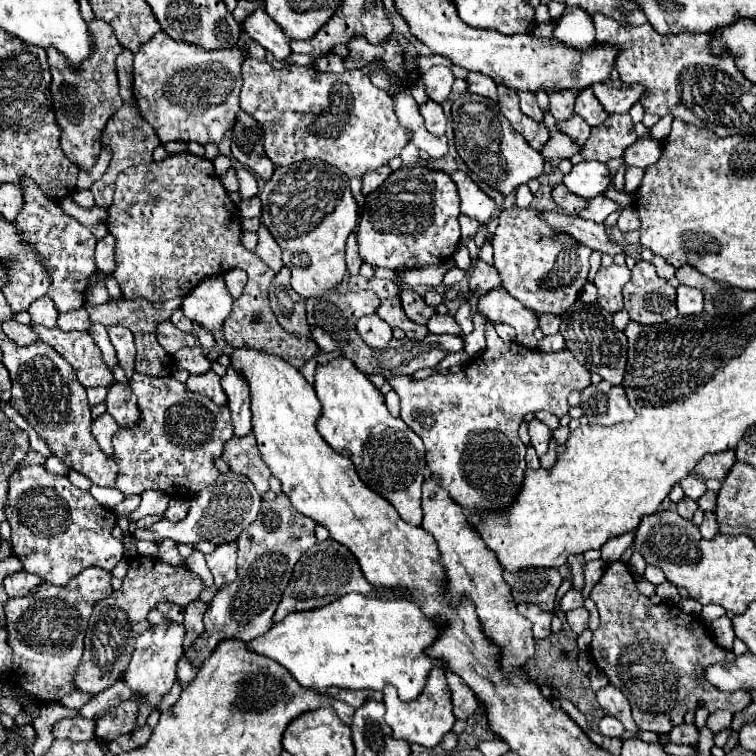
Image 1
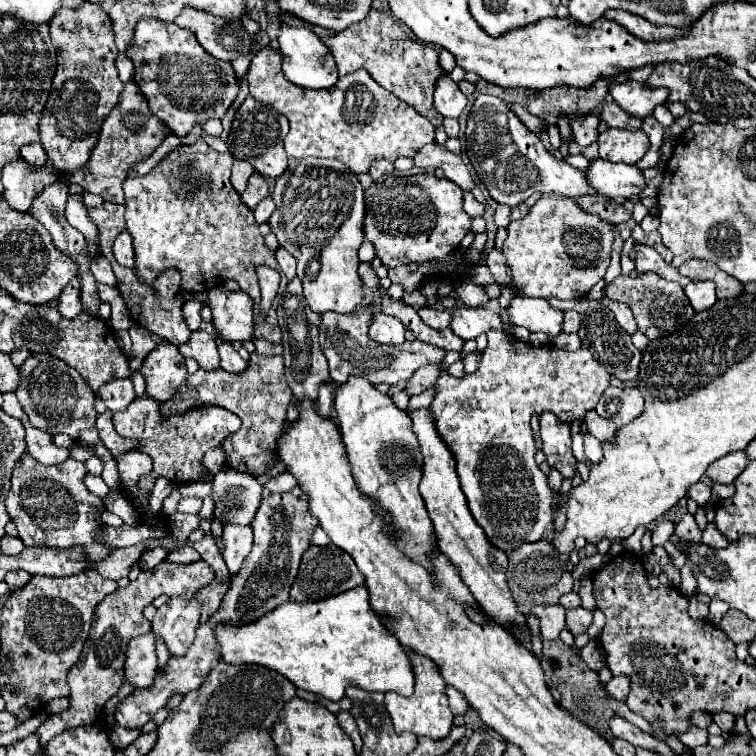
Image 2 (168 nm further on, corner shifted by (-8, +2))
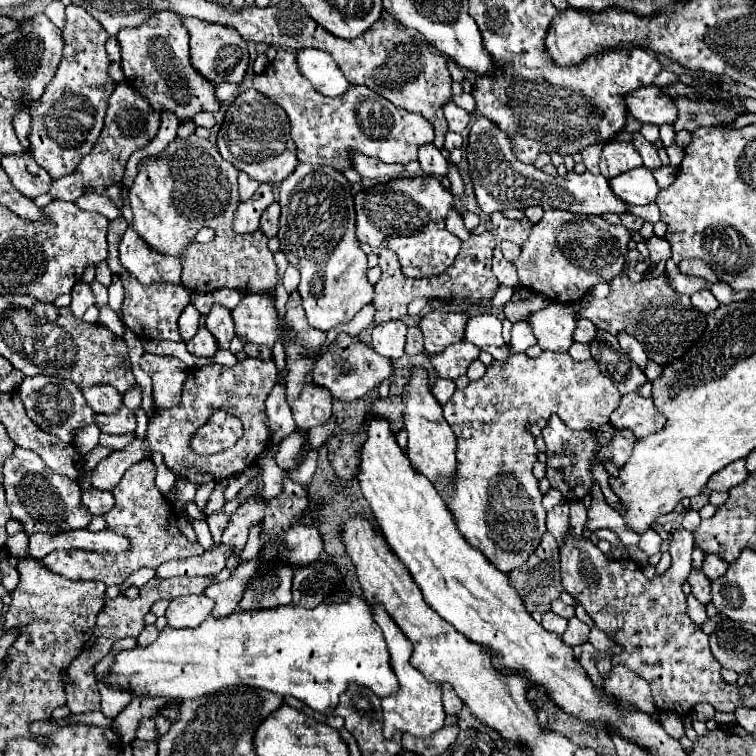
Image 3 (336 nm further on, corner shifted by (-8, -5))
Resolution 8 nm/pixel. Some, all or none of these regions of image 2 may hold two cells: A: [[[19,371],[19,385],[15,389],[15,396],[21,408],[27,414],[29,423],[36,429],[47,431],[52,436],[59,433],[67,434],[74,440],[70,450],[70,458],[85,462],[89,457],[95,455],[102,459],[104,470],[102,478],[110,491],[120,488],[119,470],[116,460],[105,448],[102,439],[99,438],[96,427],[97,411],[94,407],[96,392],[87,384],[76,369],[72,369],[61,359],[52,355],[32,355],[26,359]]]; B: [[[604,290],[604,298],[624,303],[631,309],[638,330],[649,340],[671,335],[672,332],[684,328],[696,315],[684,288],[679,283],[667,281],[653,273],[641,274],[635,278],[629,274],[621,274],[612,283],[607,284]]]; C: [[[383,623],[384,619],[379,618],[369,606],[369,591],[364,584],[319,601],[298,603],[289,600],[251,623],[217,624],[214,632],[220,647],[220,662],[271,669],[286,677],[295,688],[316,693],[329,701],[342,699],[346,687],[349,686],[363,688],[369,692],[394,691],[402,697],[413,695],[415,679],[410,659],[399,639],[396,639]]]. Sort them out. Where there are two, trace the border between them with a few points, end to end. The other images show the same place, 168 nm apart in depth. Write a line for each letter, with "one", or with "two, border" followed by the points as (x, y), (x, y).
A: two, border (74, 442), (77, 441), (83, 445), (89, 445), (94, 454)
B: one
C: one

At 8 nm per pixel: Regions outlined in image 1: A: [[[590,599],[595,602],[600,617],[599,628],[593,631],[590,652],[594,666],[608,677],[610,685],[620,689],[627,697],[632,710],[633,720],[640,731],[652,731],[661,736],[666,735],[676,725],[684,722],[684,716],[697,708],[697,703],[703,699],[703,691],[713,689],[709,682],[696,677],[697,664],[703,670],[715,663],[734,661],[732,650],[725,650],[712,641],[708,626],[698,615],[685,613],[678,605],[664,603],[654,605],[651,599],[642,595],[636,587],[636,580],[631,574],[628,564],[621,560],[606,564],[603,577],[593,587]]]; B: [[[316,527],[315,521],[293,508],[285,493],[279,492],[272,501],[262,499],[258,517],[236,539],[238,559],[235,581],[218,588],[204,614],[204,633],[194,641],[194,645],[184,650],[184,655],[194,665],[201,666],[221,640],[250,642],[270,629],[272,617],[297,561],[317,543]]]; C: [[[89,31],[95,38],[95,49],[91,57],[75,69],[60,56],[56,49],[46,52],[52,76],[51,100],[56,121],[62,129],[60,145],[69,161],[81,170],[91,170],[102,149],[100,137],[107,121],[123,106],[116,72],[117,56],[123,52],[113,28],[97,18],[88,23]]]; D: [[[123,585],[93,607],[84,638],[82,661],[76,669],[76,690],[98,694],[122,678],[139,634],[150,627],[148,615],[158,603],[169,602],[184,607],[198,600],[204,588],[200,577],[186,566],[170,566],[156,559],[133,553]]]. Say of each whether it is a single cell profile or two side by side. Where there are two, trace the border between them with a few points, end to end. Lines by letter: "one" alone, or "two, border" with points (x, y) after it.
A: one
B: one
C: one
D: one

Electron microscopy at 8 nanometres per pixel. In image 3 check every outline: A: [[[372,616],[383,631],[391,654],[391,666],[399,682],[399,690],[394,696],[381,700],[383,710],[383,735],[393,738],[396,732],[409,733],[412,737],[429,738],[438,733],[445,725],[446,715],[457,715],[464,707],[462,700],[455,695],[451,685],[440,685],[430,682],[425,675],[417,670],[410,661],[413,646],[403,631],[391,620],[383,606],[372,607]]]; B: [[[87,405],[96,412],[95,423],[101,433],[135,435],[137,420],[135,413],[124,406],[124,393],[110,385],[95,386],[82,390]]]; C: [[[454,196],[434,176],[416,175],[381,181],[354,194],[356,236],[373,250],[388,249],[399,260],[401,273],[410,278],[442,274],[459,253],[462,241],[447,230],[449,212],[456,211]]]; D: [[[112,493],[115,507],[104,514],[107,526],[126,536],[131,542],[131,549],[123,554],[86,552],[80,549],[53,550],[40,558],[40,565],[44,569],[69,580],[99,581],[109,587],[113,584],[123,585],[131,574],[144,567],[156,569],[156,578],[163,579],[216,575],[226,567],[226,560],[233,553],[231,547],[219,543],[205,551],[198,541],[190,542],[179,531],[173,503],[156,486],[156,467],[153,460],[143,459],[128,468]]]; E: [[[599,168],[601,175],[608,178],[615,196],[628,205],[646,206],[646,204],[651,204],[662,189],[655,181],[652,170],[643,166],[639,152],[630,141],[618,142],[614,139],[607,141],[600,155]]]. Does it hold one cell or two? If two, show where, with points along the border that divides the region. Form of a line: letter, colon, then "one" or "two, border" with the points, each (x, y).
A: two, border (442, 685), (441, 701), (446, 714)
B: two, border (123, 406), (113, 413), (96, 414)
C: one
D: two, border (205, 552), (201, 555), (168, 559), (156, 569)
E: two, border (642, 166), (623, 171), (608, 179)

